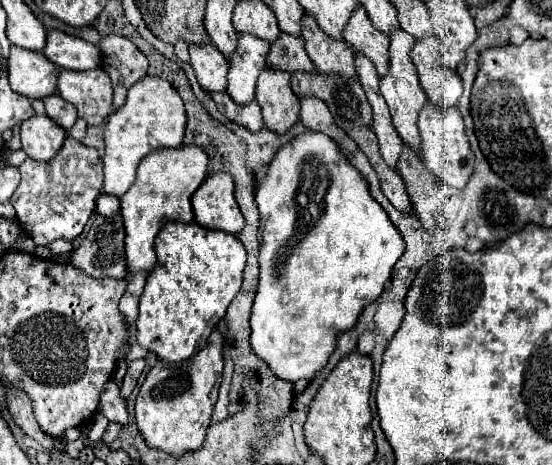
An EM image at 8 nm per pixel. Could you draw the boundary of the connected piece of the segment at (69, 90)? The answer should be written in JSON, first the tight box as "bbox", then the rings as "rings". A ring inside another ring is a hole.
{"bbox":[57,68,113,126],"rings":[[[59,68],[57,92],[67,102],[75,104],[79,116],[85,118],[85,122],[91,126],[105,122],[107,116],[113,112],[111,78],[101,68],[87,72]]]}

